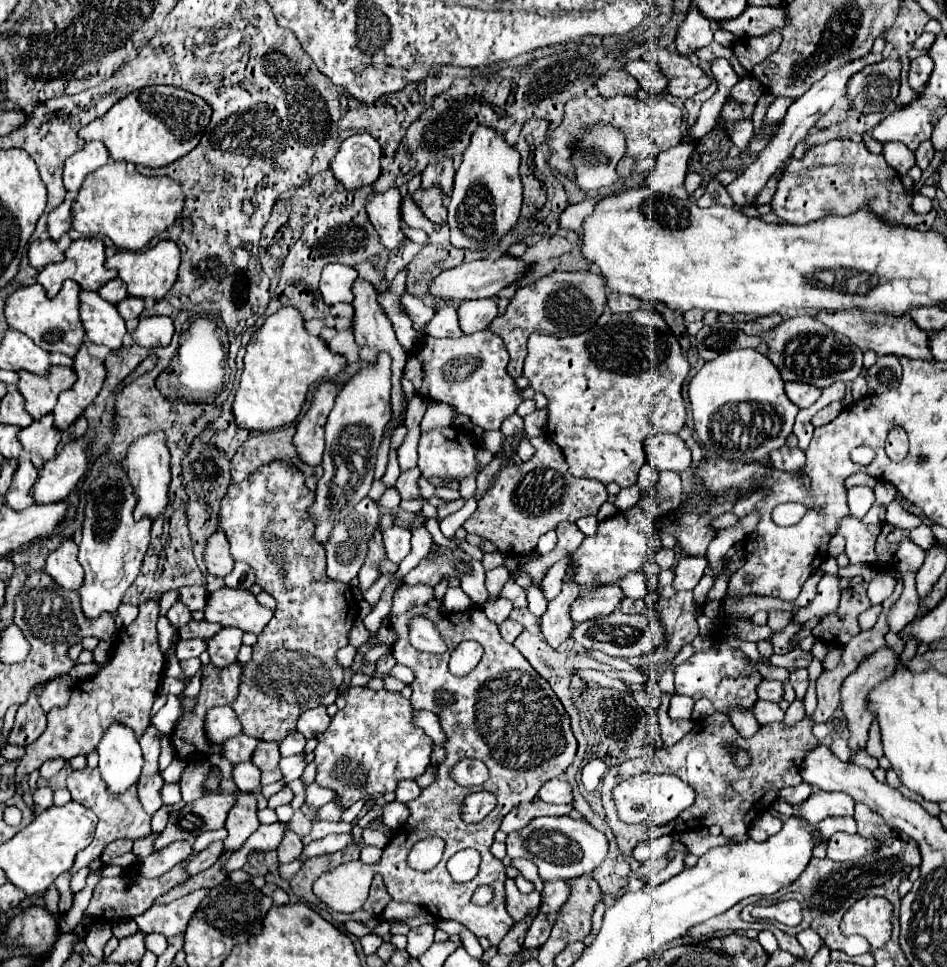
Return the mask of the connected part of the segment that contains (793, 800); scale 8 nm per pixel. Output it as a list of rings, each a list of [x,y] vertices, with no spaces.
[[[801,782],[801,784],[797,784],[797,786],[793,786],[793,788],[787,788],[785,792],[781,792],[781,798],[783,798],[787,804],[795,806],[795,808],[797,808],[801,802],[805,802],[809,796],[811,796],[811,786],[805,784],[805,782]]]

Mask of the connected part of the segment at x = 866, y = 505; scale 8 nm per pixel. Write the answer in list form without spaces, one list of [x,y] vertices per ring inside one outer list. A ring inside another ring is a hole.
[[[855,486],[855,488],[849,488],[849,510],[855,518],[863,518],[869,508],[873,506],[875,502],[875,496],[873,496],[873,488],[869,486]]]

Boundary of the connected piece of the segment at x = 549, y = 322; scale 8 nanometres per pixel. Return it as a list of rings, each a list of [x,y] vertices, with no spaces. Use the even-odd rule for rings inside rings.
[[[553,272],[529,286],[523,286],[515,292],[511,298],[507,312],[503,316],[497,316],[489,330],[493,330],[497,336],[503,338],[507,352],[511,354],[507,372],[511,378],[521,376],[523,372],[523,360],[527,356],[527,338],[529,334],[547,334],[547,336],[573,336],[589,330],[597,318],[605,310],[605,280],[597,274],[589,272]],[[579,292],[585,298],[579,298]]]

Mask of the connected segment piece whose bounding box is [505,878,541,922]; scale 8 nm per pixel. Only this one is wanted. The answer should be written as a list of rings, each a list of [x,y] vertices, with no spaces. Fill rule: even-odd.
[[[505,878],[505,894],[507,894],[507,912],[515,922],[521,922],[540,903],[541,894],[535,890],[531,894],[521,894],[513,884],[513,878]]]

